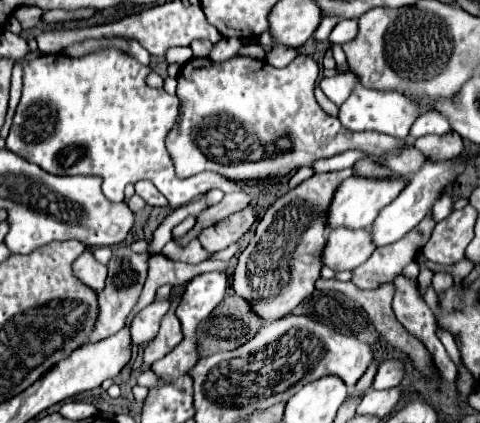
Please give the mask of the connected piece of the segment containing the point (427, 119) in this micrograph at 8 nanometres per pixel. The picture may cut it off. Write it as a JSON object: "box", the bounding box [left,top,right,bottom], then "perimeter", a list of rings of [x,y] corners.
{"box":[409,114,451,140],"perimeter":[[[423,114],[415,126],[411,128],[409,132],[409,140],[417,140],[421,136],[427,136],[427,134],[447,134],[451,132],[451,126],[447,122],[447,118],[441,118],[441,114]]]}

